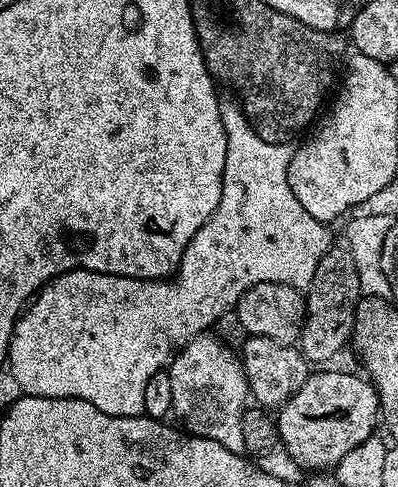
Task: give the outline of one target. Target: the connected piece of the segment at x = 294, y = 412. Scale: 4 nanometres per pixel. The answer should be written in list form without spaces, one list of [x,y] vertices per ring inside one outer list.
[[[330,369],[327,373],[311,372],[300,387],[277,410],[278,439],[281,448],[306,471],[330,471],[335,465],[364,443],[364,439],[375,436],[380,425],[378,393],[365,376],[341,373]]]

